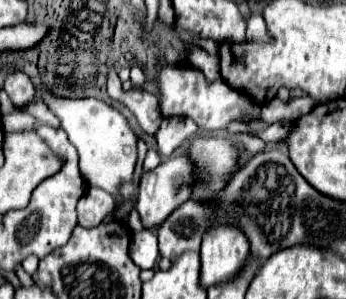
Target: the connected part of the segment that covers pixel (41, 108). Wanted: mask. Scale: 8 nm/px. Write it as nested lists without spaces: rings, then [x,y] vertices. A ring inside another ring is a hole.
[[[33,101],[29,107],[27,107],[27,113],[31,113],[39,123],[47,123],[47,125],[51,125],[51,127],[59,127],[59,119],[49,111],[49,107],[41,101]]]

